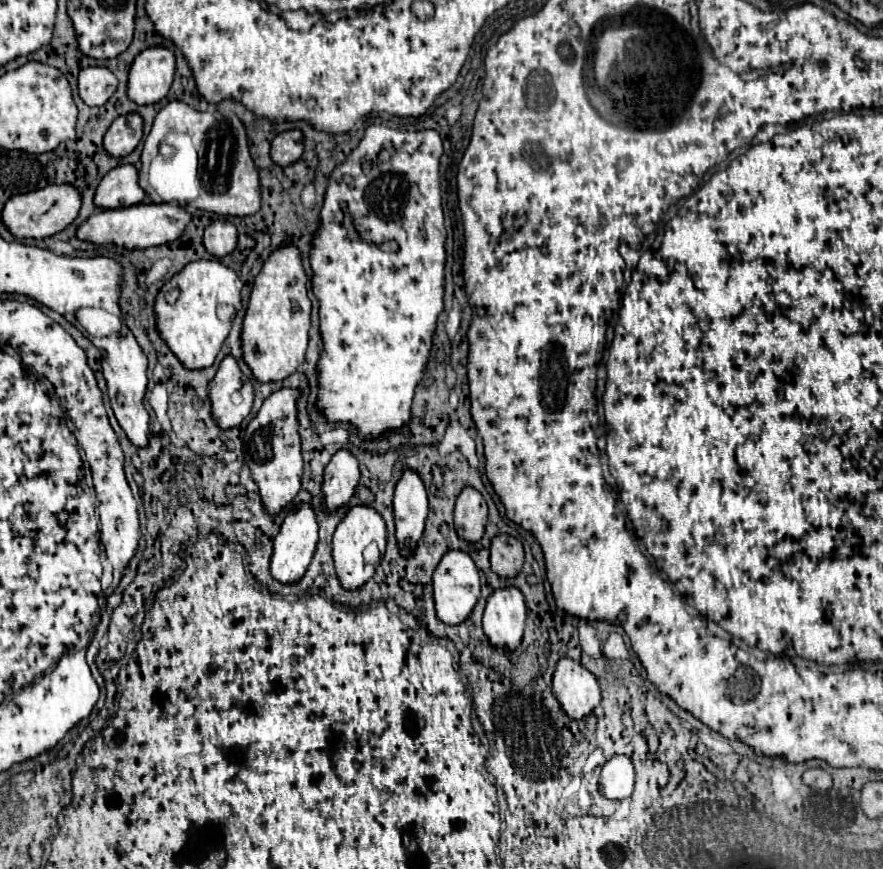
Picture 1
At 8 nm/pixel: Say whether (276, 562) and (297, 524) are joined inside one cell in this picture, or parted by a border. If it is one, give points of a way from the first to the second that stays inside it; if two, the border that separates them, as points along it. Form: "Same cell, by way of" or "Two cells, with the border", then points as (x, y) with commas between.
Same cell, by way of (297, 543)

